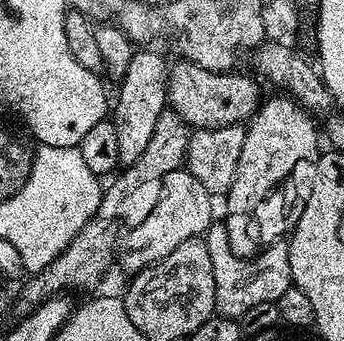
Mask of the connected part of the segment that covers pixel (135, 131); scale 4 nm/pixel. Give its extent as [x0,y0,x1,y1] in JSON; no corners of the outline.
[114,47,170,167]

